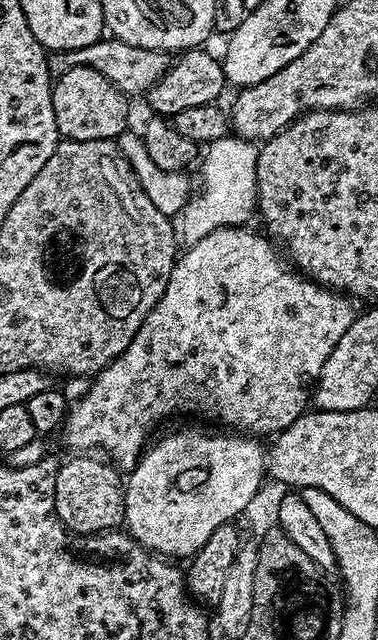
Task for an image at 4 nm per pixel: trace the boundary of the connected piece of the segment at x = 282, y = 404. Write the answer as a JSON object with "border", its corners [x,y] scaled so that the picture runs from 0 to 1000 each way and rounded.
{"border":[[[624,355],[563,361],[542,367],[542,373],[503,383],[492,391],[497,395],[487,402],[481,397],[466,406],[447,430],[447,442],[437,448],[437,461],[426,461],[405,486],[394,486],[384,505],[373,505],[362,523],[352,523],[352,536],[341,536],[341,542],[331,542],[331,548],[310,561],[299,561],[299,567],[288,567],[265,583],[254,583],[230,616],[180,638],[172,678],[177,677],[177,695],[188,705],[270,705],[317,734],[344,736],[354,733],[378,713],[378,703],[402,688],[399,675],[439,652],[452,652],[460,645],[519,645],[526,652],[582,658],[590,663],[582,666],[643,680],[685,680],[675,677],[733,680],[746,670],[762,670],[799,645],[815,644],[833,595],[849,586],[849,573],[860,573],[860,561],[881,555],[881,542],[892,542],[902,523],[913,523],[913,517],[923,517],[923,511],[937,505],[944,483],[929,478],[937,477],[931,466],[884,456],[860,445],[844,445],[772,419],[757,406],[749,409],[738,403],[735,392],[717,384],[725,381],[693,363],[661,364],[659,359],[653,355]]]}

